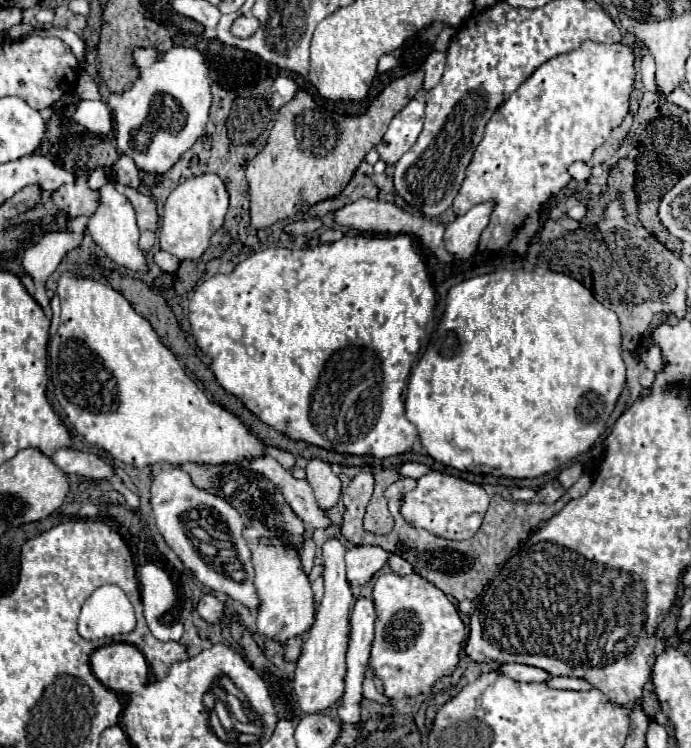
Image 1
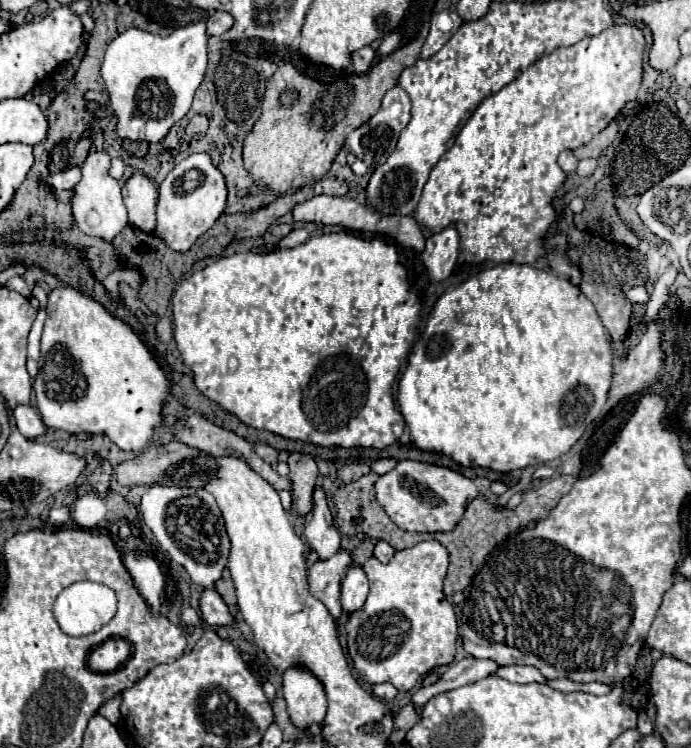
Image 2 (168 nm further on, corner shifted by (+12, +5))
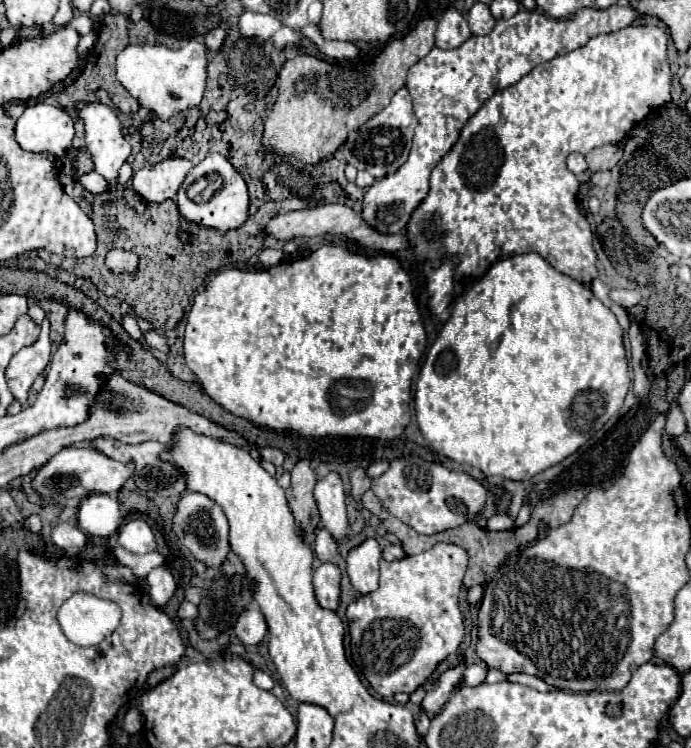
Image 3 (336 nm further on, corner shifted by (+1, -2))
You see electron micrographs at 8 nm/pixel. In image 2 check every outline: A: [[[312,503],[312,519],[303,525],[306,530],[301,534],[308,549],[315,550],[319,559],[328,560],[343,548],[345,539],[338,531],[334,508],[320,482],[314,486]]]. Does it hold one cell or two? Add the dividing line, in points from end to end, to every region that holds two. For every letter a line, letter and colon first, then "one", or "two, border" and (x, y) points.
A: one

